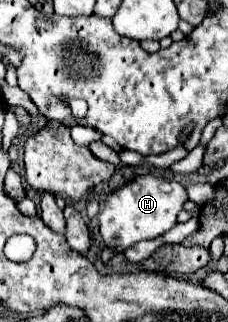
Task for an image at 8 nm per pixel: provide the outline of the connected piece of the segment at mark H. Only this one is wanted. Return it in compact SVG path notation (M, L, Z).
M140 175L126 187L120 187L118 191L110 193L102 209L98 213L100 221L100 235L106 243L106 247L114 249L116 253L124 253L128 247L146 241L156 239L178 225L178 213L184 209L184 203L188 201L186 187L178 181L168 181L154 175Z

